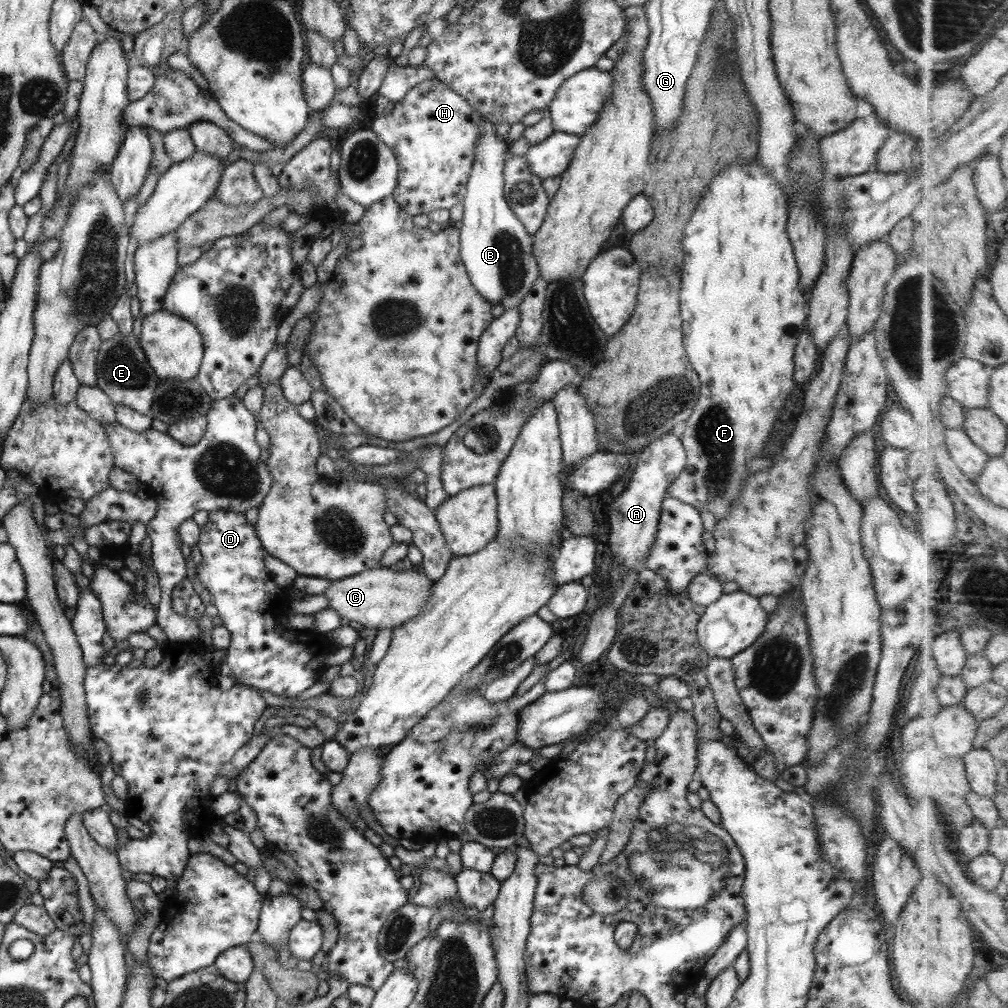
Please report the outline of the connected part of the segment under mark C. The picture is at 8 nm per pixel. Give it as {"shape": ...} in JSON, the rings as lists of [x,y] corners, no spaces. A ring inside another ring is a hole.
{"shape":[[[373,567],[359,574],[329,581],[323,596],[329,602],[329,610],[335,610],[337,615],[355,621],[364,628],[383,630],[397,628],[401,622],[413,618],[427,603],[430,596],[430,586],[433,584],[421,570],[398,571],[395,568]]]}

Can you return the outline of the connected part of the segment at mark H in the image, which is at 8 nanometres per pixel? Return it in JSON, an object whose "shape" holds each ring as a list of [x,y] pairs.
{"shape":[[[432,77],[417,82],[411,90],[407,90],[399,102],[393,103],[391,114],[372,120],[370,130],[397,159],[393,200],[410,217],[426,215],[435,209],[449,210],[455,204],[463,204],[475,145],[481,135],[478,116],[463,97]]]}

